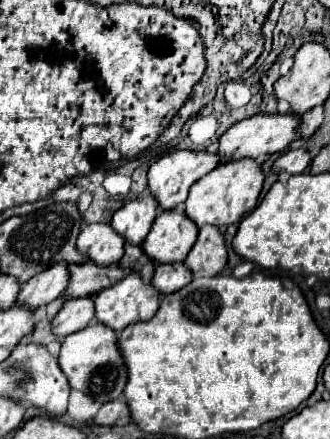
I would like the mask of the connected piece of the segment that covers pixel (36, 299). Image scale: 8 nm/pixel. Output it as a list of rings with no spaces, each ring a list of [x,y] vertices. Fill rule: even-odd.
[[[61,261],[47,271],[41,271],[41,275],[35,275],[33,279],[29,279],[29,283],[23,285],[17,301],[25,301],[31,307],[47,305],[49,301],[63,295],[63,291],[67,289],[67,283],[69,283],[67,261]]]

